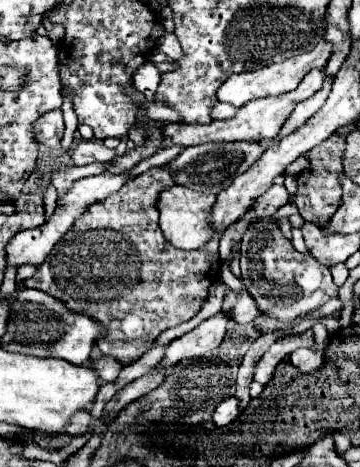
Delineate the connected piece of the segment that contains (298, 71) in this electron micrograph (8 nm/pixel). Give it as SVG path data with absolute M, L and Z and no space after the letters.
M319 42L311 52L301 54L301 56L293 56L281 64L271 64L271 66L263 66L259 70L253 72L241 72L231 76L217 92L217 100L219 102L227 102L235 108L241 108L243 104L247 104L253 98L265 98L265 96L279 96L283 92L291 92L299 86L299 82L303 80L303 76L307 72L311 72L313 68L325 68L327 60L331 56L331 44L329 42Z

